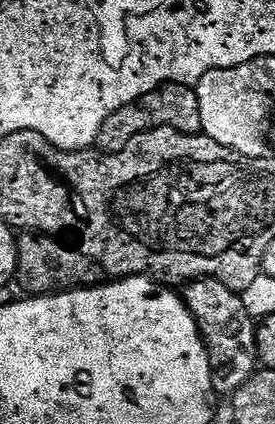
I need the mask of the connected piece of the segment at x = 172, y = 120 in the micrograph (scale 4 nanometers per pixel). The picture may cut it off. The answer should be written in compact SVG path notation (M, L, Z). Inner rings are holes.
M162 84L160 88L154 88L149 94L134 100L129 106L109 114L109 118L105 118L97 134L95 144L98 151L104 154L114 154L121 151L137 134L149 132L153 128L172 128L190 136L202 133L201 108L192 85Z

